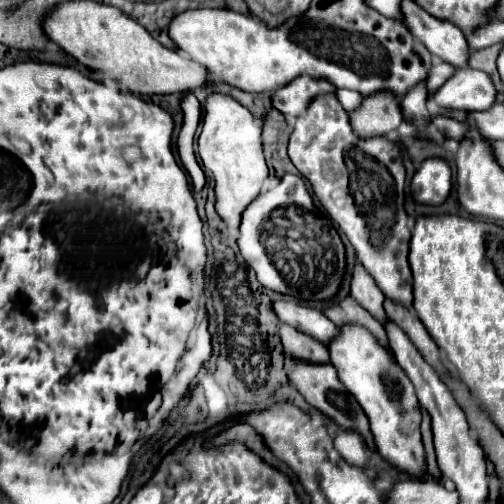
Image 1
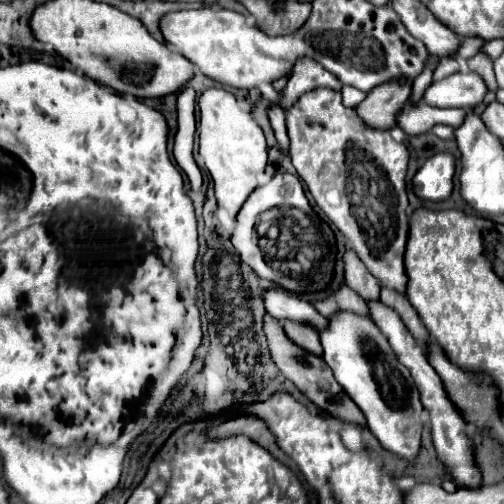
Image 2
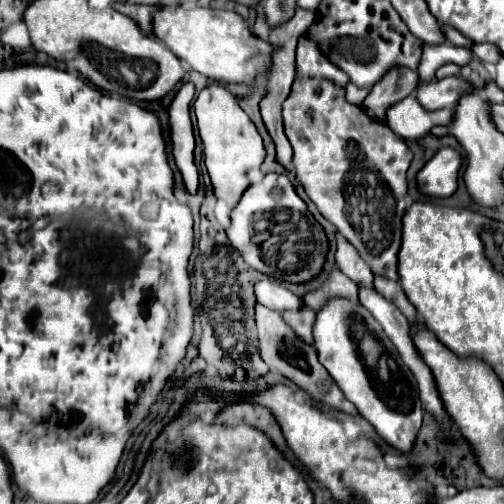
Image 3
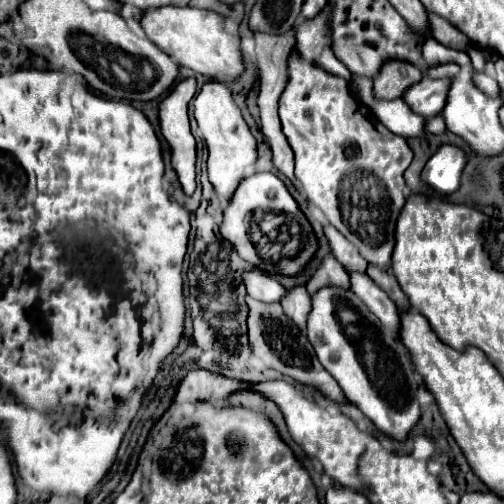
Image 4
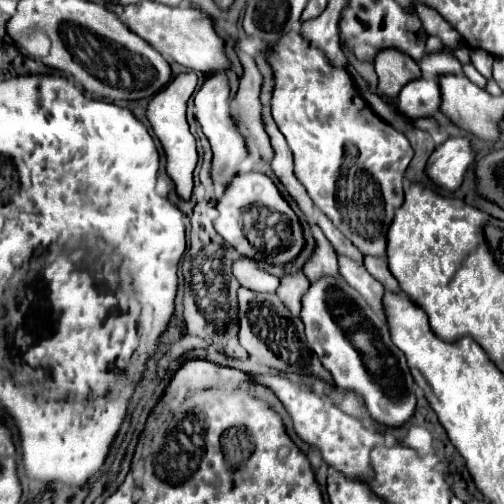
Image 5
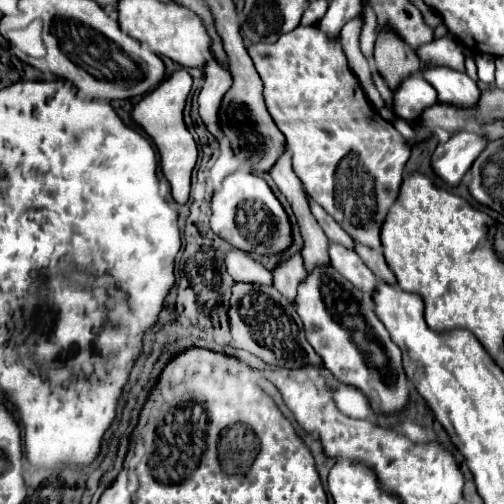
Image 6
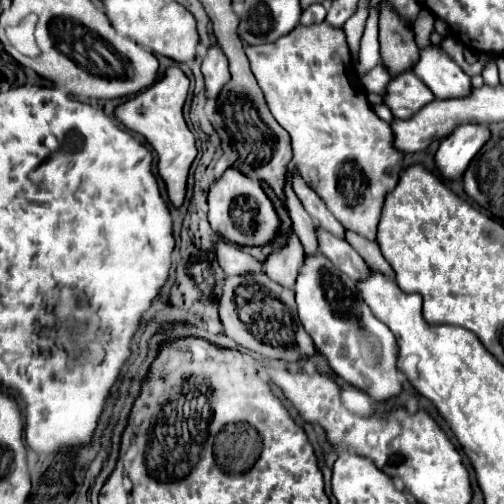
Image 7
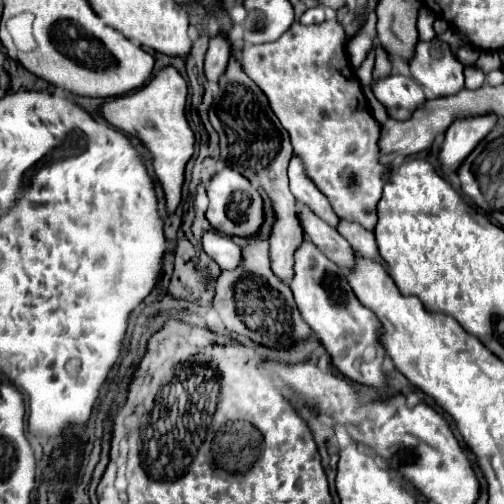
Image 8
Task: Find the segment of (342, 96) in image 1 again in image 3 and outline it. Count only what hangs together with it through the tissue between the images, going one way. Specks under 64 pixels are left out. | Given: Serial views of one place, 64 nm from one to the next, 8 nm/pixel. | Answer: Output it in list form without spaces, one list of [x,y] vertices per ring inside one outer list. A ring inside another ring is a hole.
[[[346,84],[344,90],[346,90],[346,100],[348,100],[350,104],[360,106],[362,100],[366,98],[366,88],[356,88],[354,84]]]

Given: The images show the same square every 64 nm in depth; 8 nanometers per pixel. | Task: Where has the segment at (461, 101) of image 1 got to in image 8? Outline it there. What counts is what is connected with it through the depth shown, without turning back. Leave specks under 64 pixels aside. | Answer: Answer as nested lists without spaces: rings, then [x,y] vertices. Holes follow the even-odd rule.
[[[392,74],[374,84],[374,96],[386,106],[390,118],[408,120],[410,114],[426,102],[426,94],[412,76]]]

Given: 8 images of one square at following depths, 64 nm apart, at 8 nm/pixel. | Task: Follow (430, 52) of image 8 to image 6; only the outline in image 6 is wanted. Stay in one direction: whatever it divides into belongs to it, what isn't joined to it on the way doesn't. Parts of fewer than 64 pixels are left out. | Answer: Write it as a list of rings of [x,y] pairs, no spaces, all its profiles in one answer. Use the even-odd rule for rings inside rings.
[[[428,68],[424,78],[438,92],[440,104],[476,104],[476,100],[480,100],[480,88],[464,72],[450,68]]]

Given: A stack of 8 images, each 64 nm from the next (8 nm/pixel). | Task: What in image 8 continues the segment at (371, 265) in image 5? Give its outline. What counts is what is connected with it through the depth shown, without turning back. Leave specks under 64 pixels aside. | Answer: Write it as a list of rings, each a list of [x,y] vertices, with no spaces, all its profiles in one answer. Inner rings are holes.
[[[340,220],[338,224],[338,232],[350,242],[350,246],[364,258],[368,260],[376,260],[380,262],[384,268],[388,268],[388,264],[384,264],[384,260],[380,258],[378,254],[378,246],[376,246],[376,240],[374,240],[374,234],[372,232],[366,232],[362,226],[358,224],[350,224],[346,220]]]

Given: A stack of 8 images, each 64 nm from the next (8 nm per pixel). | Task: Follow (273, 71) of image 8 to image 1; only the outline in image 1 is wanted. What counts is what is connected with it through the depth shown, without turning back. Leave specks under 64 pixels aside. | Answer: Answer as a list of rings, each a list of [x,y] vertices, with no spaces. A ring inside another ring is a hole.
[[[324,94],[312,100],[310,108],[304,116],[294,122],[294,130],[290,134],[288,156],[292,164],[300,170],[300,174],[312,184],[314,194],[328,210],[332,220],[338,222],[342,232],[348,236],[350,244],[356,248],[358,262],[366,268],[368,274],[376,280],[376,286],[384,292],[386,298],[392,302],[402,304],[404,308],[412,308],[412,270],[408,264],[408,242],[410,242],[410,228],[408,216],[404,210],[404,178],[406,170],[402,164],[400,148],[390,142],[388,138],[368,138],[362,140],[352,132],[348,122],[348,114],[332,94]]]

